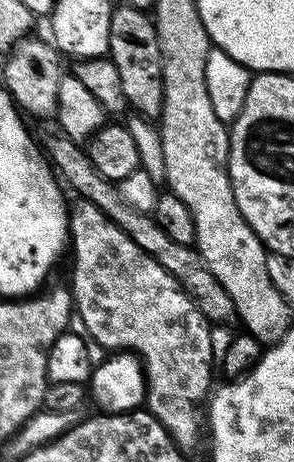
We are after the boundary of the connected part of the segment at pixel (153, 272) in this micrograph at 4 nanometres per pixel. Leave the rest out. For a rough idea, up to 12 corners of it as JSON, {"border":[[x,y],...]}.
{"border":[[92,202],[68,212],[77,319],[200,432],[210,321]]}

